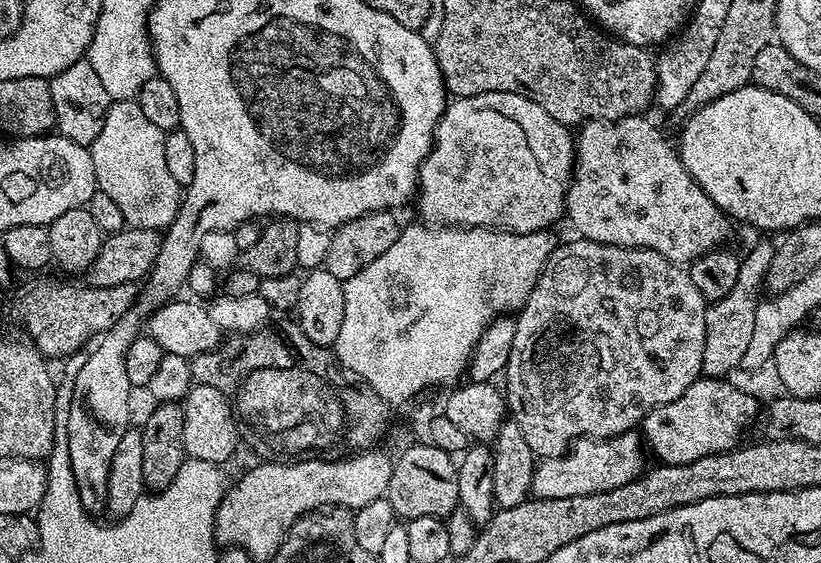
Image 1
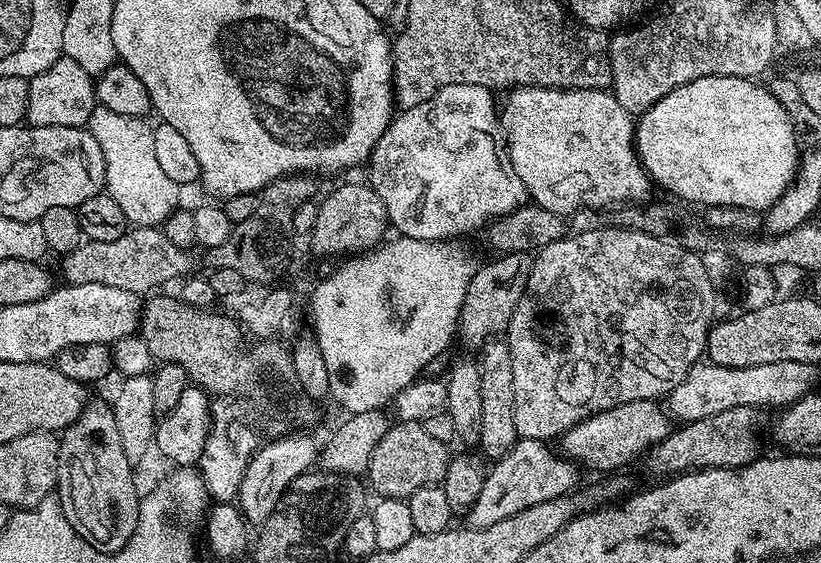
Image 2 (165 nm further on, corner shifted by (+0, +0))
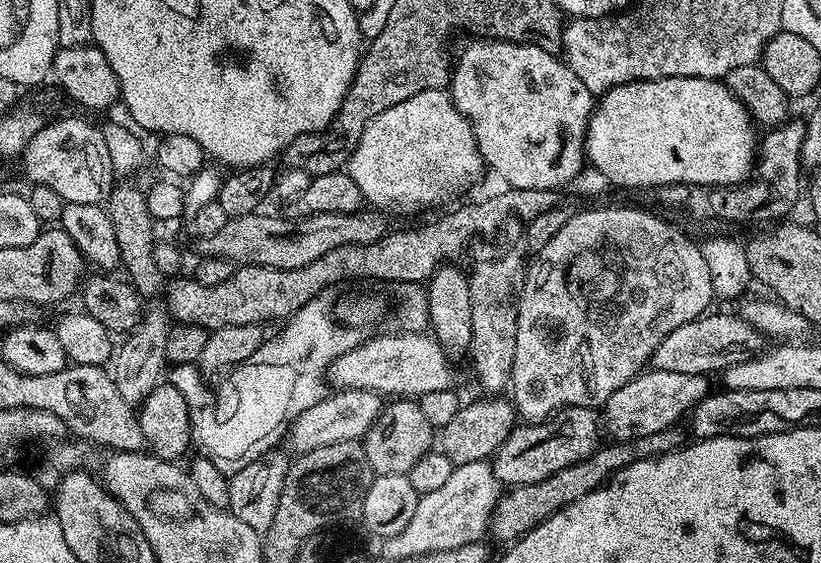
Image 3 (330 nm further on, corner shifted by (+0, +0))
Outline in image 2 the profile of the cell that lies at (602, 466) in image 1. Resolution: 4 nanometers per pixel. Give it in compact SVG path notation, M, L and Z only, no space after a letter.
M517 439L514 447L493 463L496 465L492 464L487 469L482 492L466 513L467 527L494 526L494 522L502 522L502 518L510 518L510 514L538 506L538 502L550 502L559 496L569 495L577 487L577 465L548 448L551 447L542 440Z

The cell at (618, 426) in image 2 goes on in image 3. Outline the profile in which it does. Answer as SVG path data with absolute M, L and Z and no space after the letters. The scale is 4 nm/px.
M570 406L553 412L547 420L524 422L513 428L490 463L501 485L542 482L542 478L550 478L550 474L558 474L558 470L574 466L574 462L588 460L601 443L600 436L602 420L597 409Z

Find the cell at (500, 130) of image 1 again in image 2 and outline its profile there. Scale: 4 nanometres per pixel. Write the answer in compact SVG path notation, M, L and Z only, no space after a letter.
M446 86L426 102L403 109L388 125L367 161L367 179L378 198L382 198L382 206L386 206L389 225L393 229L397 228L395 231L399 235L448 242L475 228L483 229L493 220L510 214L525 203L523 184L506 167L501 153L500 156L496 153L496 136L498 140L502 125L498 115L498 100L492 96L495 96L493 89L482 86Z

